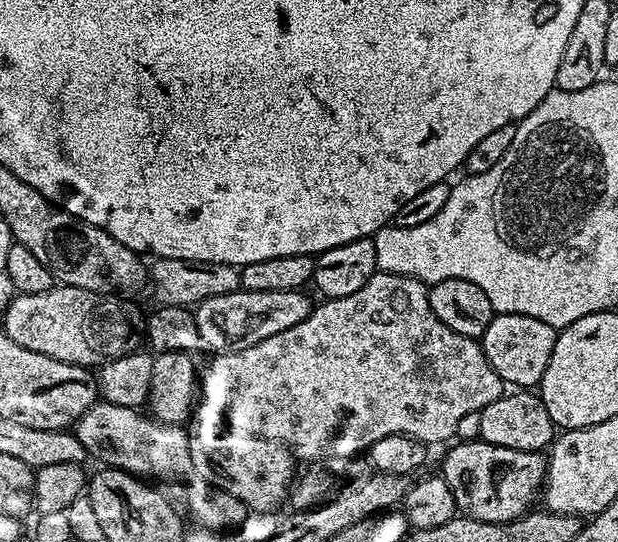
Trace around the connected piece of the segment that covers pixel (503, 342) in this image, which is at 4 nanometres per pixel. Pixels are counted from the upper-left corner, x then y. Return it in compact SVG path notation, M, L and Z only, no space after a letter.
M495 314L480 341L488 364L492 364L503 383L510 385L511 382L514 388L534 388L541 383L548 360L552 360L552 348L557 339L554 327L544 324L544 320L519 314Z

